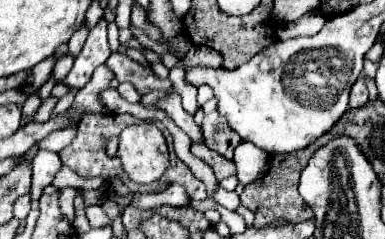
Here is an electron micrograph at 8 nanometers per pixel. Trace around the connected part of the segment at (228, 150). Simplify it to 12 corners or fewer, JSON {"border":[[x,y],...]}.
{"border":[[215,99],[203,105],[205,145],[231,159],[241,137],[217,113]]}

